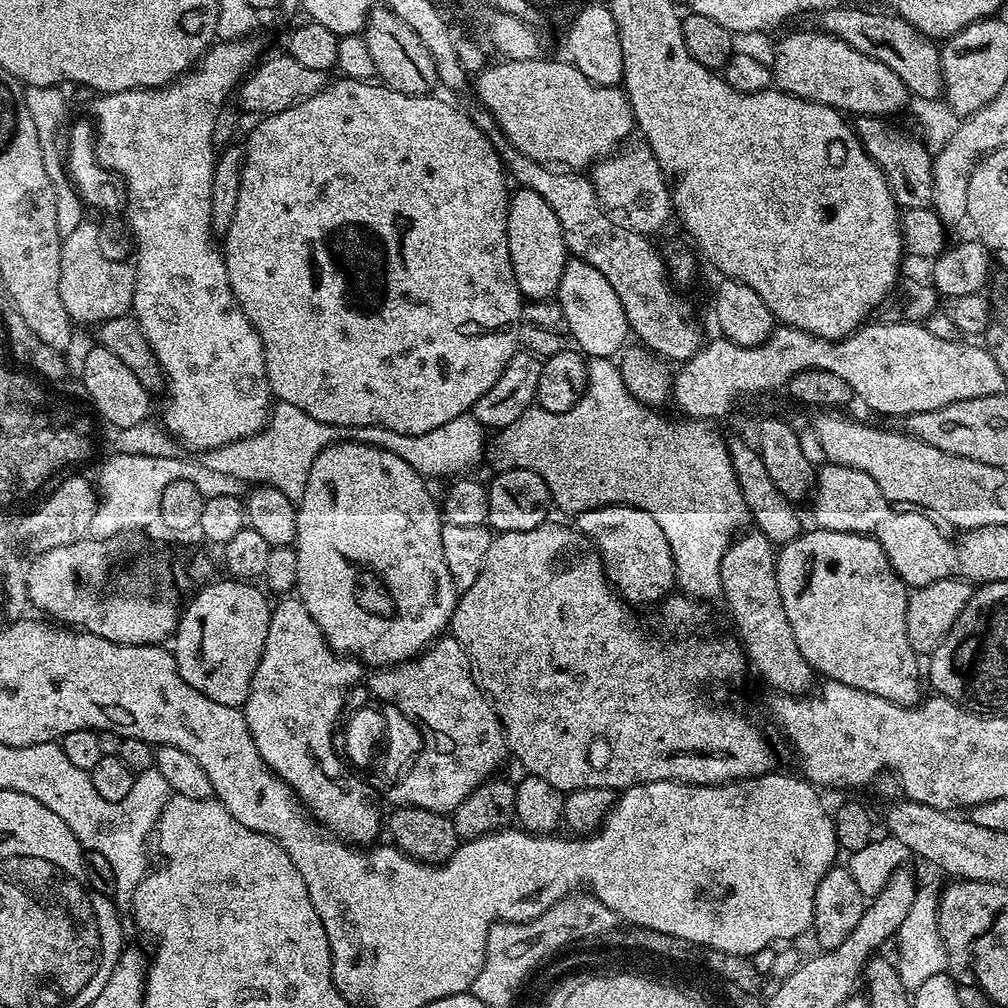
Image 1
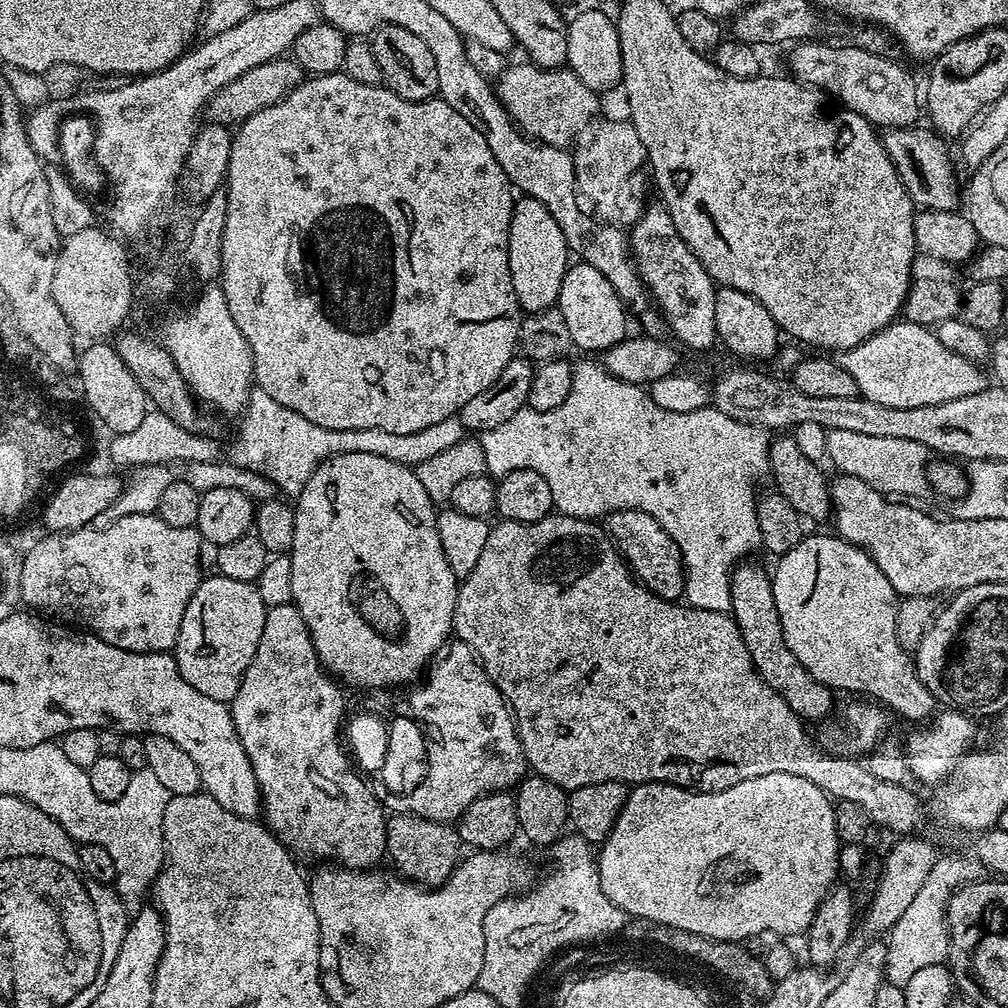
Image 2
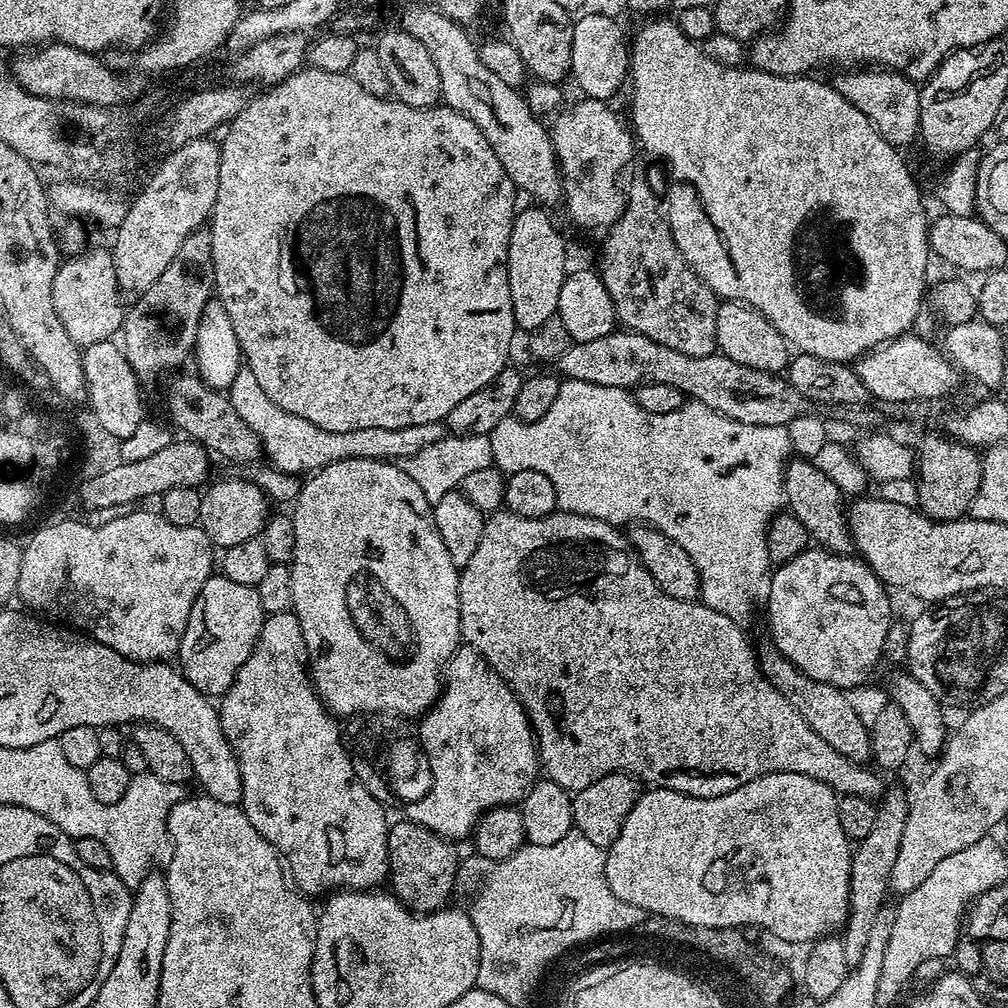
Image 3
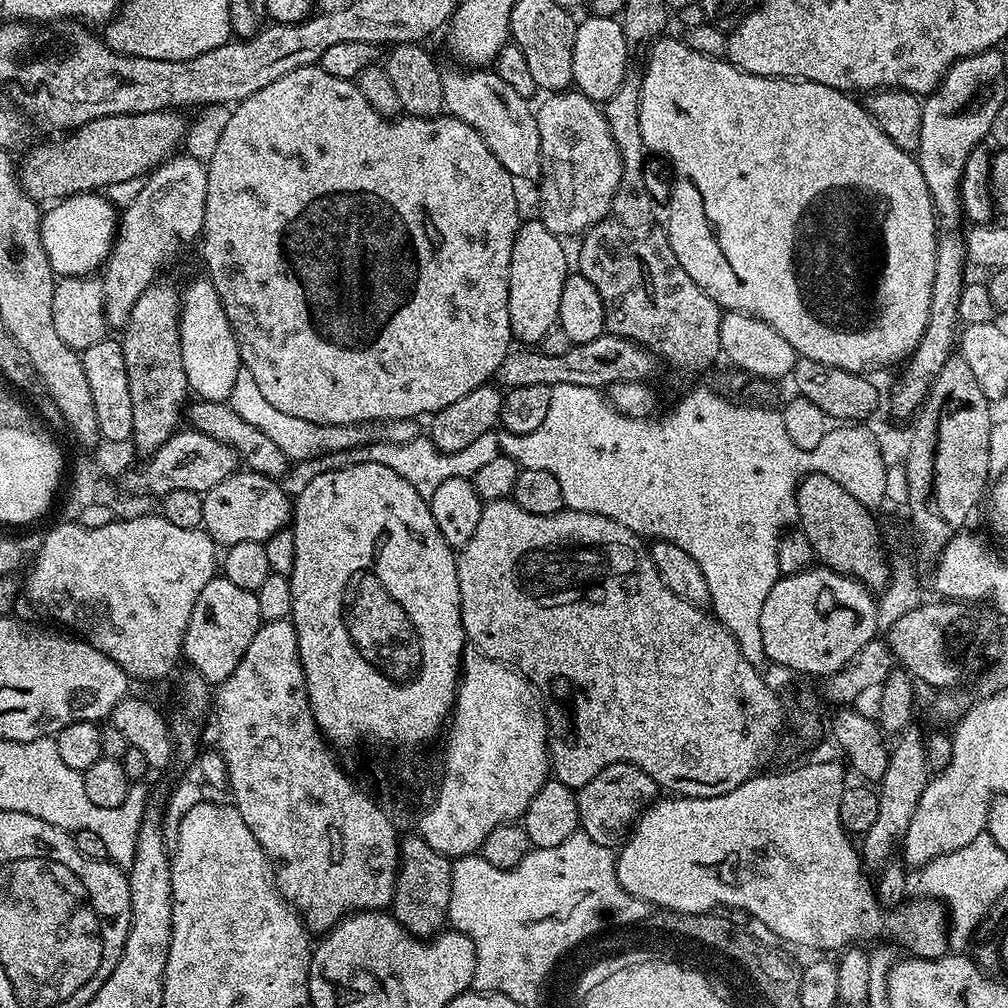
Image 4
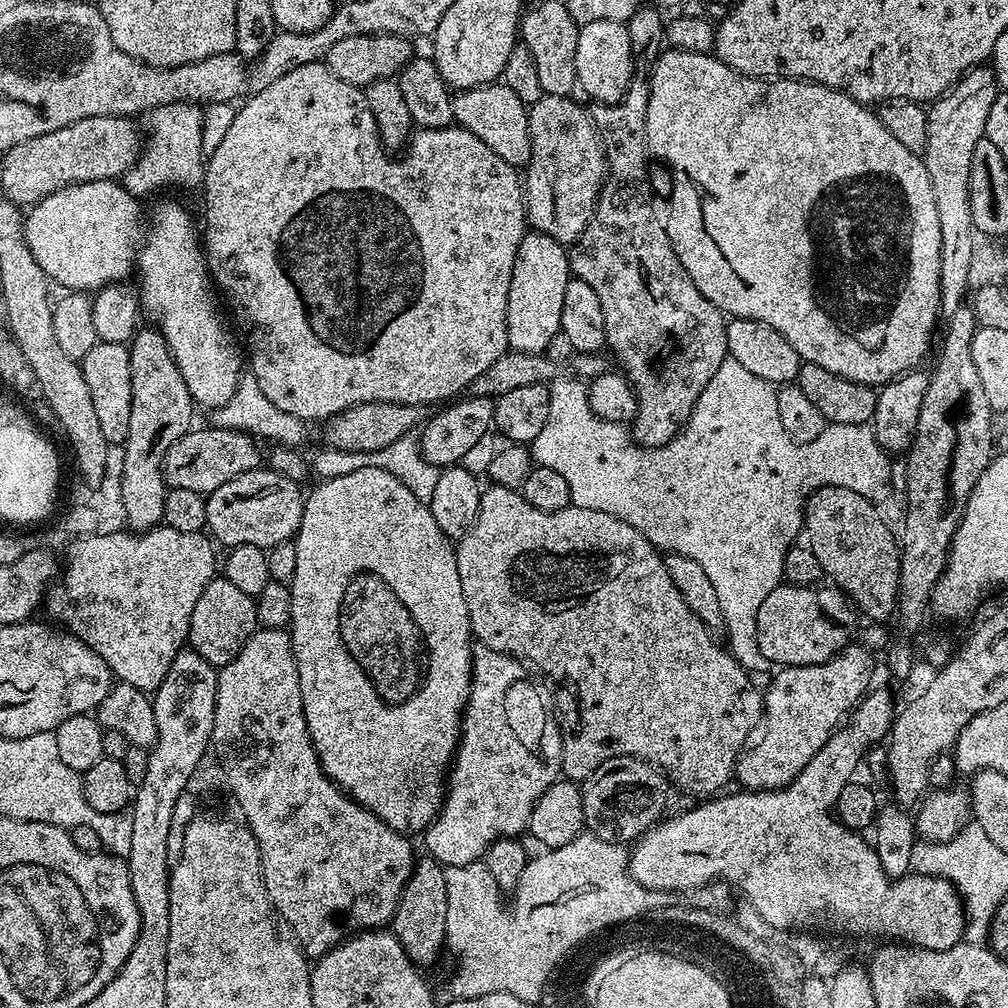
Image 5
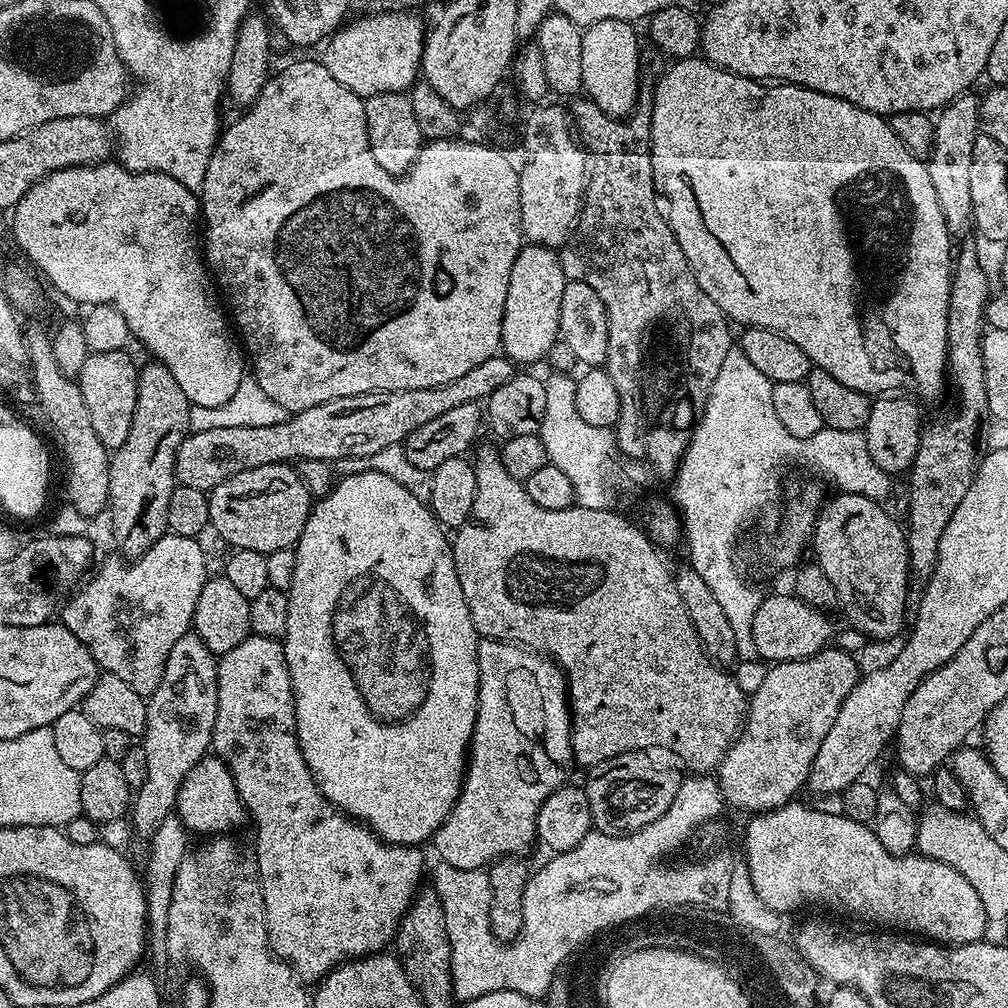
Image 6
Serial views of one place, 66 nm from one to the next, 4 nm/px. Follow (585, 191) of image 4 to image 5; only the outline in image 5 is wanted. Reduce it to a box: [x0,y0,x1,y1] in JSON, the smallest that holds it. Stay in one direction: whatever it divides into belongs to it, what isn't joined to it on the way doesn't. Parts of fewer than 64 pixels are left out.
[522,96,606,246]

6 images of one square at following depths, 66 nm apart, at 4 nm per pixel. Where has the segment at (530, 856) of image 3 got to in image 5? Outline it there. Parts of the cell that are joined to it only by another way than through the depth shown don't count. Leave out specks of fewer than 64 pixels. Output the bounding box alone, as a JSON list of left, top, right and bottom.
[444,830,666,1003]

